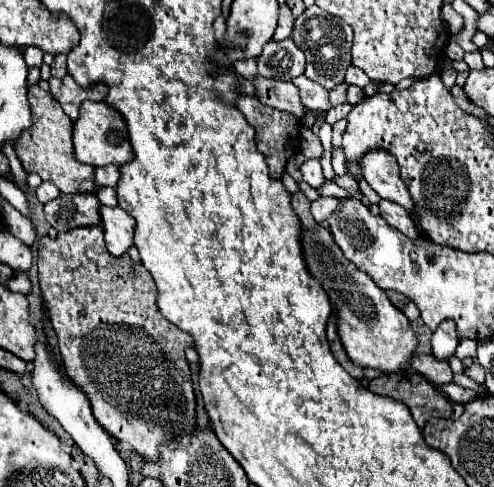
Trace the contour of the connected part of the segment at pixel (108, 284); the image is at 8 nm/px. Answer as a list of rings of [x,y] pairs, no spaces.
[[[93,225],[93,227],[77,227],[65,233],[59,233],[57,239],[51,237],[41,237],[39,239],[39,285],[41,285],[41,293],[43,293],[43,301],[47,305],[47,313],[49,319],[53,323],[53,329],[57,333],[57,347],[65,365],[65,373],[89,395],[91,399],[91,407],[95,413],[95,419],[99,421],[99,425],[103,425],[103,429],[107,429],[117,441],[127,441],[131,443],[131,449],[137,451],[145,461],[159,461],[159,447],[165,445],[165,441],[179,441],[181,437],[185,437],[187,433],[195,433],[197,429],[197,413],[195,413],[195,393],[193,393],[193,383],[191,383],[191,371],[189,371],[189,363],[185,359],[185,349],[193,347],[193,337],[185,331],[179,331],[175,325],[171,325],[157,307],[157,285],[153,281],[153,277],[147,273],[147,269],[139,263],[133,265],[129,253],[125,253],[123,257],[113,257],[111,253],[107,253],[107,247],[103,245],[103,227],[101,225]]]

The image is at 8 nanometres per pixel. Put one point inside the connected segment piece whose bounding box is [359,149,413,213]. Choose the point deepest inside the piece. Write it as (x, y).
(380, 170)

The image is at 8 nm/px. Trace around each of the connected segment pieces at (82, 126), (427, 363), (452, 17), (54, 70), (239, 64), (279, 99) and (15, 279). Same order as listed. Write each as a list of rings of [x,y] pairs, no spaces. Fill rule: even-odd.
[[[87,101],[81,105],[79,109],[79,119],[73,123],[73,149],[75,149],[75,157],[81,163],[93,165],[93,167],[103,167],[103,165],[125,165],[133,159],[133,149],[129,145],[129,137],[127,137],[127,127],[123,117],[103,105],[103,101],[93,103]]]
[[[413,355],[411,365],[437,387],[453,383],[453,371],[447,361],[439,361],[433,355]]]
[[[449,3],[443,7],[443,21],[447,23],[451,35],[455,35],[461,29],[461,25],[463,25],[463,17]]]
[[[66,54],[56,55],[53,63],[51,64],[51,74],[53,77],[63,78],[68,73],[66,62]]]
[[[245,59],[245,61],[233,61],[233,69],[241,75],[241,77],[245,77],[245,79],[249,79],[249,81],[255,81],[255,77],[257,77],[257,65],[255,65],[255,59]]]
[[[257,77],[255,87],[257,87],[259,101],[263,101],[265,105],[269,105],[273,109],[291,113],[291,115],[299,117],[299,121],[305,121],[307,107],[301,103],[299,89],[295,85],[291,85],[291,81],[275,81],[275,79]]]
[[[13,271],[13,275],[5,281],[5,285],[11,289],[11,291],[17,291],[17,293],[29,293],[29,289],[31,289],[31,283],[29,283],[29,279],[27,279],[27,275],[25,273],[21,273],[21,271]]]

